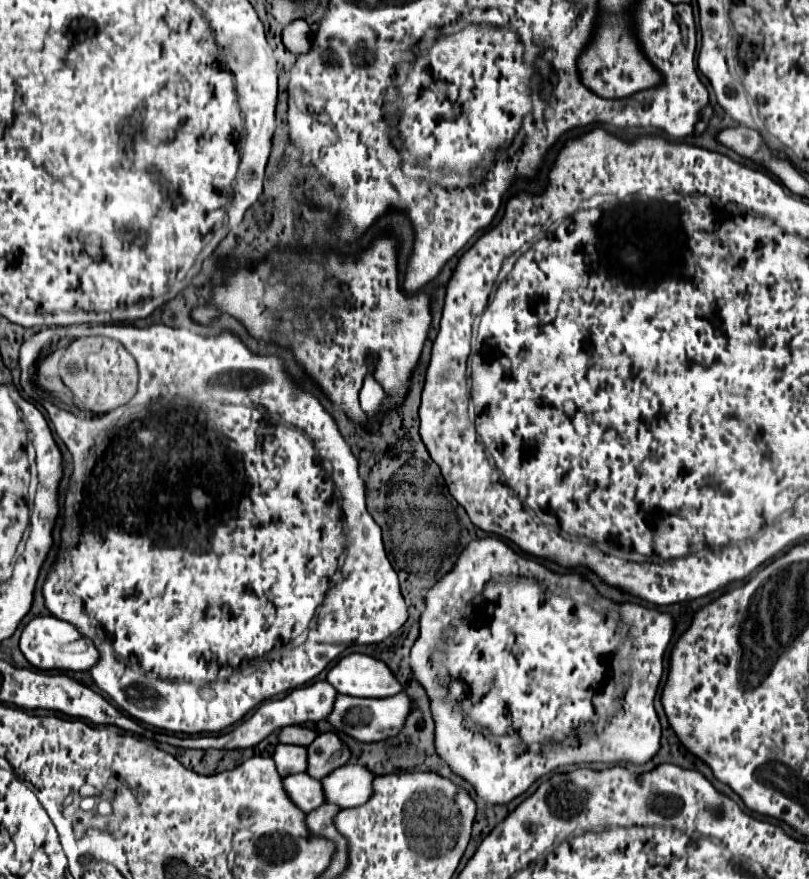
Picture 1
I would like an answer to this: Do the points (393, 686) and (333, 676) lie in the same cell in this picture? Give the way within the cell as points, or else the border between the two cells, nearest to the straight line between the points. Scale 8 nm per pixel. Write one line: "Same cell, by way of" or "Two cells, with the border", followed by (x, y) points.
Same cell, by way of (389, 679)

